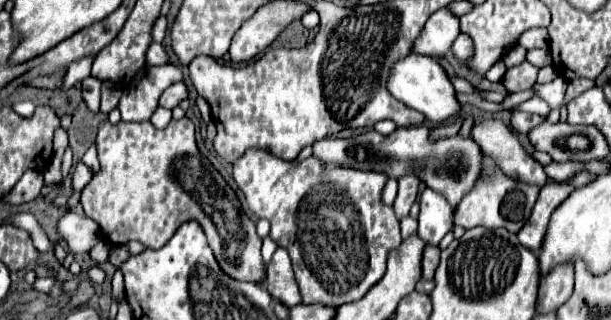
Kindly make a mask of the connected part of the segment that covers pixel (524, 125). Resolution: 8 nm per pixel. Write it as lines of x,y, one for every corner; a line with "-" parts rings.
512,111
512,129
518,131
518,133
528,133
532,131
534,125
538,123
544,123
546,117
542,115
530,115
530,113
522,113
522,111

